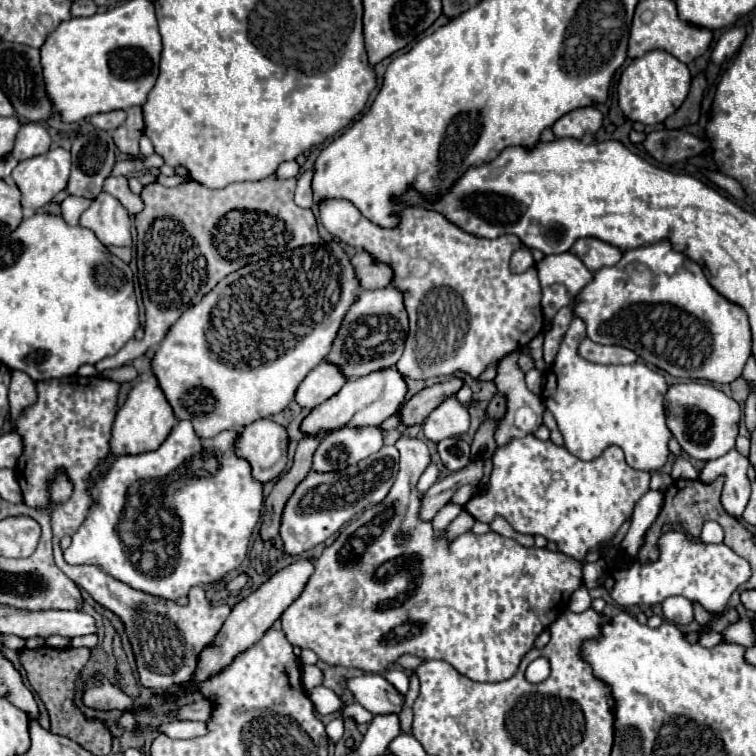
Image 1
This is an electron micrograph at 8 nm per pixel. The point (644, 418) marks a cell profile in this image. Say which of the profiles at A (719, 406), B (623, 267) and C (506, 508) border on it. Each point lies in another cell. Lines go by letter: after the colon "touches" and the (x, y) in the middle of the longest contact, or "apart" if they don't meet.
A: touches (665, 413)
B: touches (583, 322)
C: touches (625, 459)

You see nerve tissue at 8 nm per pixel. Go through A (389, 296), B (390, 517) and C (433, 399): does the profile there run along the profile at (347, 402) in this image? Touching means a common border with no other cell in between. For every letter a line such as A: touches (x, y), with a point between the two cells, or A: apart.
A: touches (372, 372)
B: apart
C: touches (399, 407)

